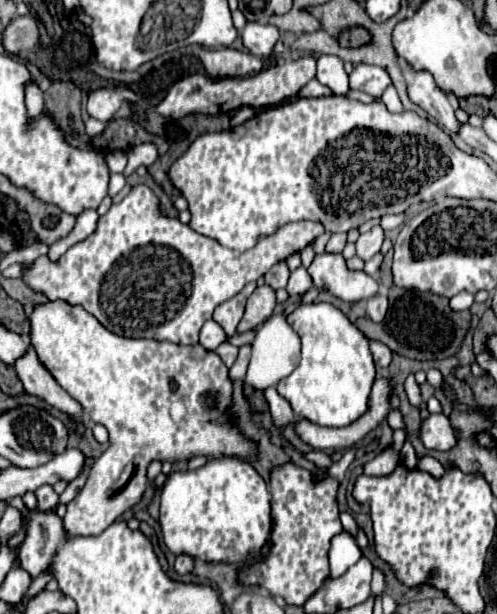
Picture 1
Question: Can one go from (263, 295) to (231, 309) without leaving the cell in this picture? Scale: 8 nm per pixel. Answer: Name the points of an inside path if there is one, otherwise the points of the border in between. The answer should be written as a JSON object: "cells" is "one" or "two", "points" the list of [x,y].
{"cells":"two","points":[[237,331],[246,302],[257,287]]}

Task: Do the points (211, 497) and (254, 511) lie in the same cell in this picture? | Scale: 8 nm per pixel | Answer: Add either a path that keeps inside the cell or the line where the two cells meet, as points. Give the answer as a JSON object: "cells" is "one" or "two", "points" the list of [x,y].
{"cells":"one","points":[[232,523]]}

